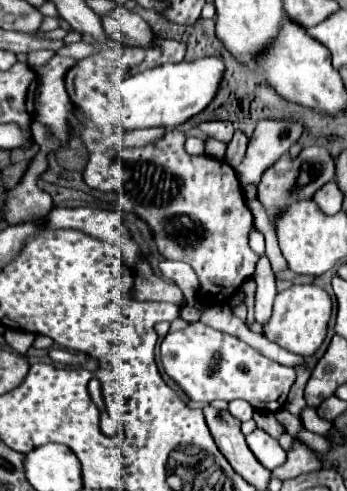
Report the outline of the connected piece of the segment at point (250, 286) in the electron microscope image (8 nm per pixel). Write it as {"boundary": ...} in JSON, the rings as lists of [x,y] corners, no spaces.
{"boundary":[[[253,277],[249,278],[244,282],[241,286],[241,289],[244,290],[246,294],[246,302],[245,305],[247,306],[247,319],[246,322],[248,324],[248,316],[252,318],[254,316],[254,302],[255,302],[255,292],[256,292],[256,283]]]}

